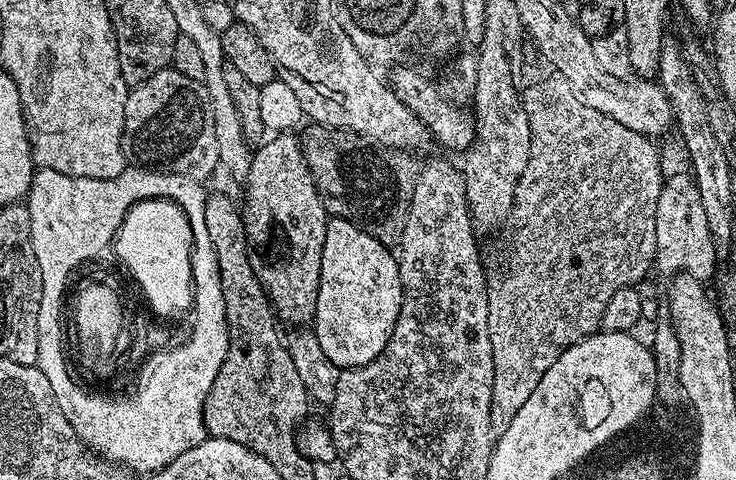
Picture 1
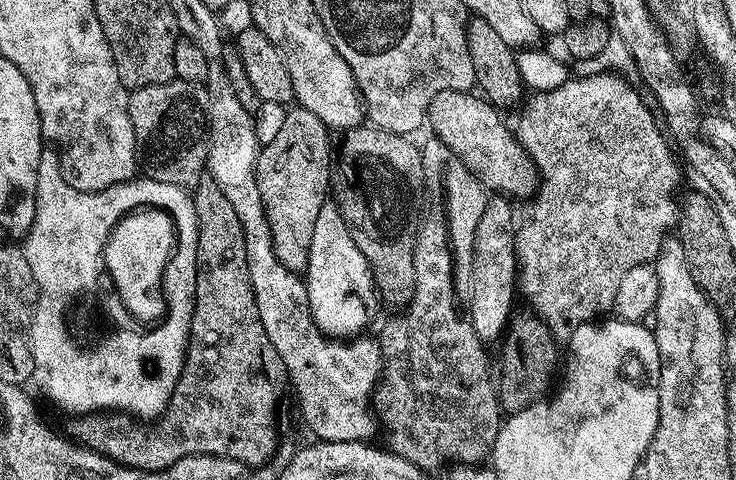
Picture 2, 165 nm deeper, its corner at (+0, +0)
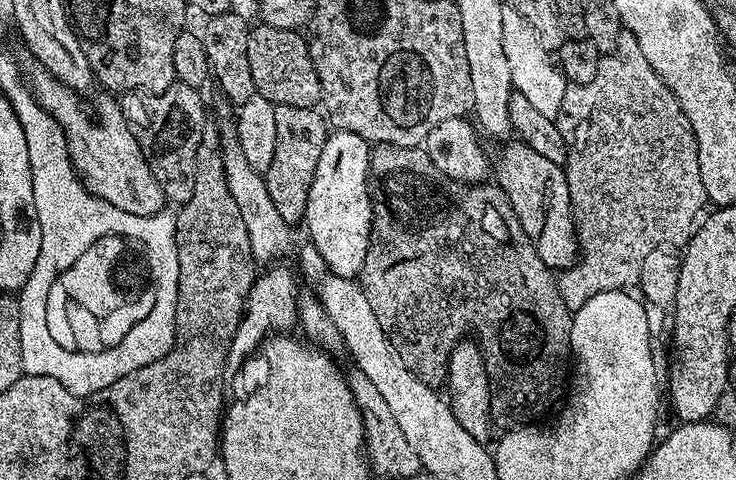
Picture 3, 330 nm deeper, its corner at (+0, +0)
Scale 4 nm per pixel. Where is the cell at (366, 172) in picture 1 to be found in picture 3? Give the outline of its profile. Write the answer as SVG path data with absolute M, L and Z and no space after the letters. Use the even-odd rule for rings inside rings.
M378 144L371 149L368 158L368 194L372 197L372 240L368 244L366 262L360 271L358 283L360 289L366 294L366 302L370 302L370 310L374 310L374 318L378 318L378 326L382 326L397 358L422 382L433 386L443 385L448 371L448 359L454 346L471 333L468 332L471 328L476 328L474 336L481 350L484 351L488 377L491 378L494 385L493 429L511 430L539 421L536 419L559 398L560 387L564 384L564 367L567 364L569 367L572 350L570 330L572 329L573 309L566 306L560 293L557 273L548 268L546 262L542 262L542 258L538 258L538 250L534 250L526 230L522 230L522 222L518 214L514 214L514 206L510 206L499 183L485 182L475 186L460 184L456 180L451 180L446 174L442 174L442 170L438 170L438 166L430 162L423 147L407 148L393 144Z

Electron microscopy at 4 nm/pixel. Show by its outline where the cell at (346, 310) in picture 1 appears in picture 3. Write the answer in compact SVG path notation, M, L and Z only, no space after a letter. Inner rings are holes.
M341 128L329 131L326 146L322 146L322 158L318 158L318 170L314 170L314 182L306 202L303 223L308 224L307 239L326 258L326 266L339 276L359 277L366 262L368 244L372 240L372 197L368 194L369 141L358 134Z

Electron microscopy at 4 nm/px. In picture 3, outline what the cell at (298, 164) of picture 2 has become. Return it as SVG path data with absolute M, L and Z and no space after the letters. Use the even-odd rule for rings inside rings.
M281 104L276 105L274 110L274 126L274 158L270 158L270 166L262 173L264 185L266 194L270 194L270 199L278 209L278 214L282 214L285 224L296 226L296 223L299 225L304 219L310 186L314 182L314 170L318 170L318 158L322 158L322 146L326 146L330 128L316 108Z

